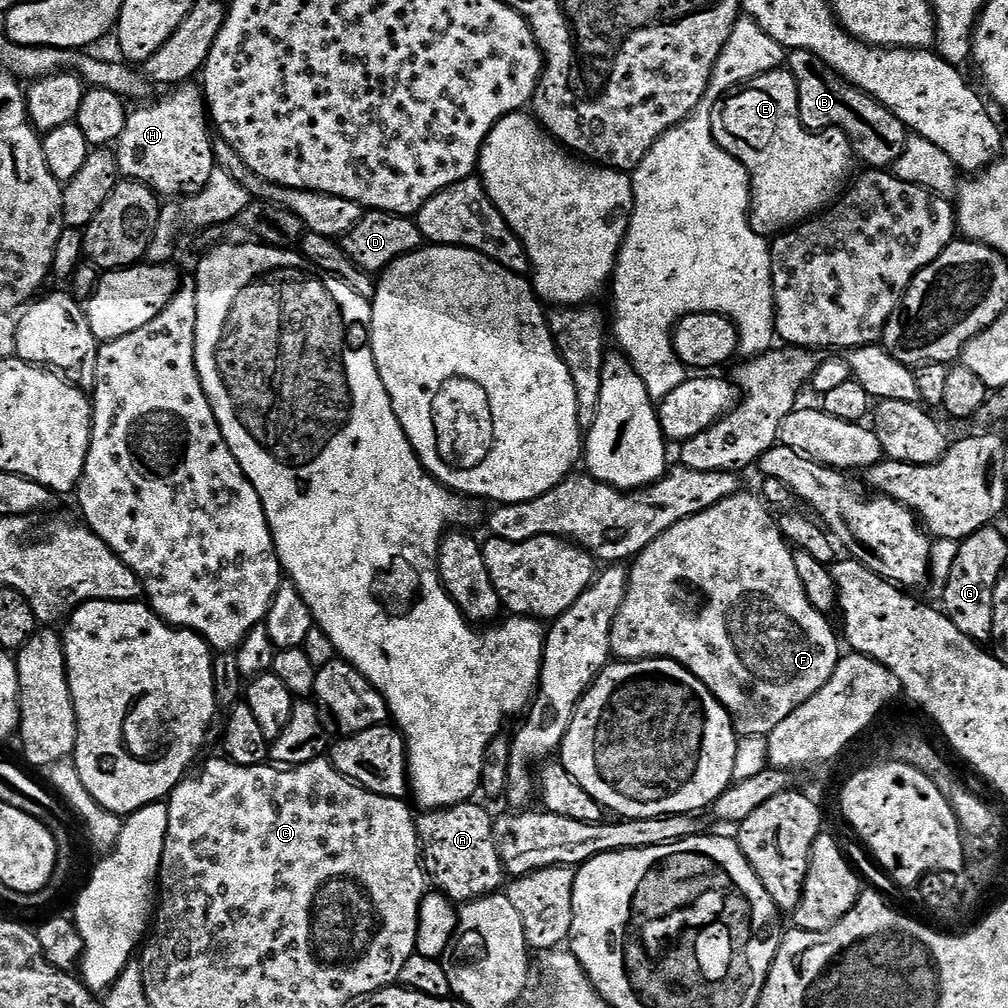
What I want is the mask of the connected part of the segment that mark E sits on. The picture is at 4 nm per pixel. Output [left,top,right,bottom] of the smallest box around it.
[712,70,854,238]

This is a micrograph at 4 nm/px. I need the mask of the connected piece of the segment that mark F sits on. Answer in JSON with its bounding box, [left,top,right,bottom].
[610,490,842,737]

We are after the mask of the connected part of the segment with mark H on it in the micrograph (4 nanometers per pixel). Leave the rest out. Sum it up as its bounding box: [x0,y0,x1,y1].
[114,82,218,198]

